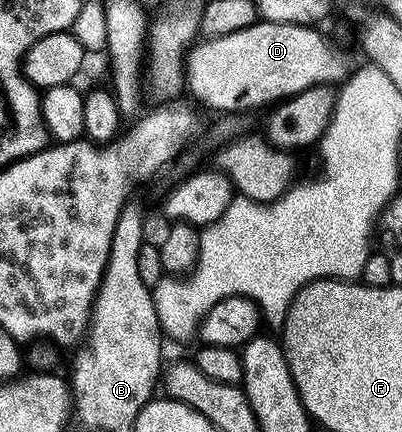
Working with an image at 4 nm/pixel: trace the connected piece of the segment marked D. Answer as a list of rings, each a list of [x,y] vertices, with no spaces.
[[[258,21],[239,32],[196,42],[185,56],[186,90],[192,91],[205,106],[212,107],[215,111],[223,111],[219,113],[239,113],[235,111],[251,111],[254,107],[266,108],[268,105],[278,104],[305,89],[316,87],[318,83],[342,84],[349,75],[347,55],[341,48],[334,47],[321,32],[315,30],[319,29],[302,23]]]

